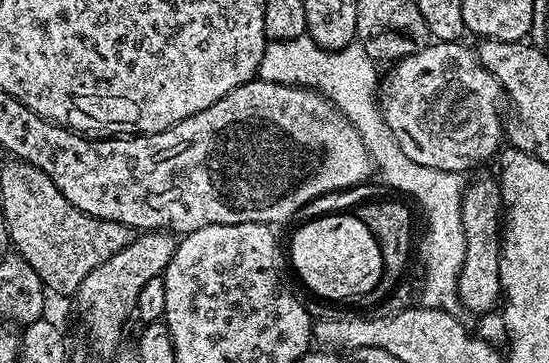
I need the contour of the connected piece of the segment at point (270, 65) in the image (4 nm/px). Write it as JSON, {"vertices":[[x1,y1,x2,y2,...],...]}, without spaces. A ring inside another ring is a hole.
{"vertices":[[304,36,284,42,268,41,263,49,257,78,261,82,318,90,320,94,330,98,332,106,357,128,367,155,373,160,374,169,383,173,384,180,393,189,408,194,403,196,410,199,416,207,419,205,427,217,427,235,423,238,422,305,454,314,460,324,470,327,473,322,472,312,461,304,457,292,457,280,461,264,465,260,465,232,461,224,464,175,458,170,438,170,425,168,425,164,413,164,413,160,409,160,409,156,401,152,377,99,381,74,375,70,378,70,377,63,357,40,340,50,326,50,312,38]]}

